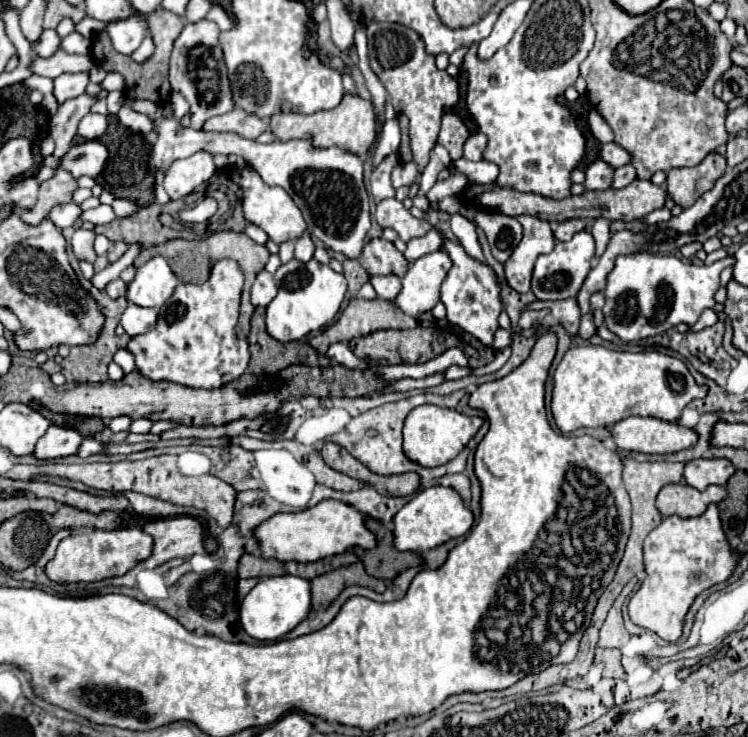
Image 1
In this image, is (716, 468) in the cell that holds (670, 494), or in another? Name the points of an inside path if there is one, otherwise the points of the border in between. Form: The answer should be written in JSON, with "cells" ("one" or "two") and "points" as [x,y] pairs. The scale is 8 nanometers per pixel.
{"cells":"two","points":[[683,481],[684,484],[690,485],[691,487],[698,489],[699,491],[704,491],[708,486],[711,485],[726,486]]}

